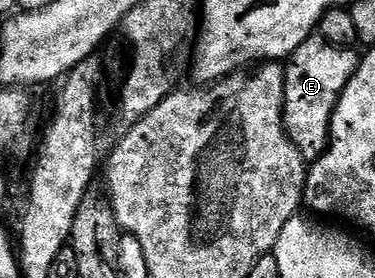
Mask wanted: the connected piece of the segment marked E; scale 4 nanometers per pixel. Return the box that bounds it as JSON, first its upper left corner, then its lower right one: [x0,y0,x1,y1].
[284,37,358,165]

